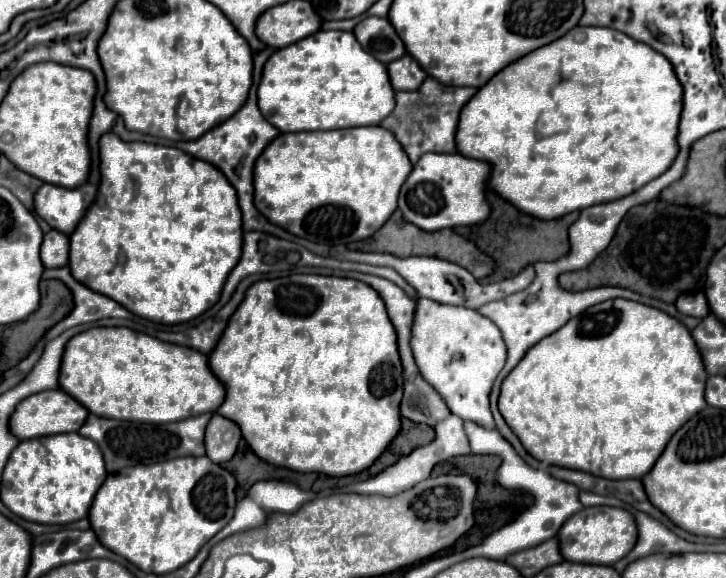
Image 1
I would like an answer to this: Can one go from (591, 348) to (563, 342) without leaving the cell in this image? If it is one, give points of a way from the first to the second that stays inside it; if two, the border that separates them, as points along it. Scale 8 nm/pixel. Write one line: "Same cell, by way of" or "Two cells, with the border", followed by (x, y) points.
Same cell, by way of (577, 350)

